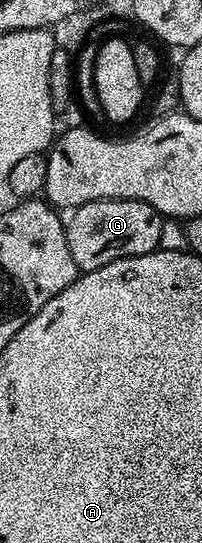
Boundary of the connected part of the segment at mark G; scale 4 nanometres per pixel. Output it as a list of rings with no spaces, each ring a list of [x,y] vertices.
[[[103,198],[75,207],[67,215],[64,231],[77,271],[97,270],[114,260],[142,256],[158,248],[158,235],[165,219],[150,204],[138,200]]]

